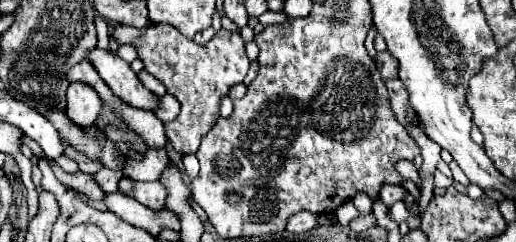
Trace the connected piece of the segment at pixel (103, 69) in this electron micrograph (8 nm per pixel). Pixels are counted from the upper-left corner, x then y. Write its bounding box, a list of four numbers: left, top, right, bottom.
[87,48,159,110]

